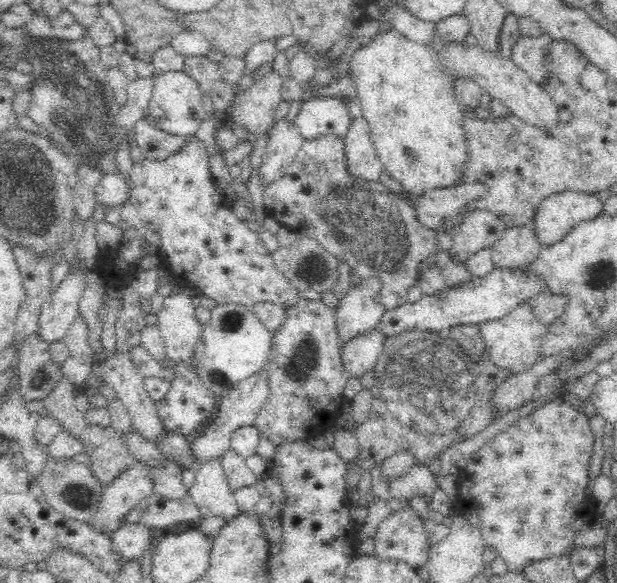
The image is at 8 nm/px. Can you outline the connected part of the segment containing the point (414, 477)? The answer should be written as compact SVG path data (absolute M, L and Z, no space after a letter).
M414 464L400 478L392 478L386 487L389 489L388 497L406 500L422 498L431 503L433 495L439 487L439 481L428 466Z

